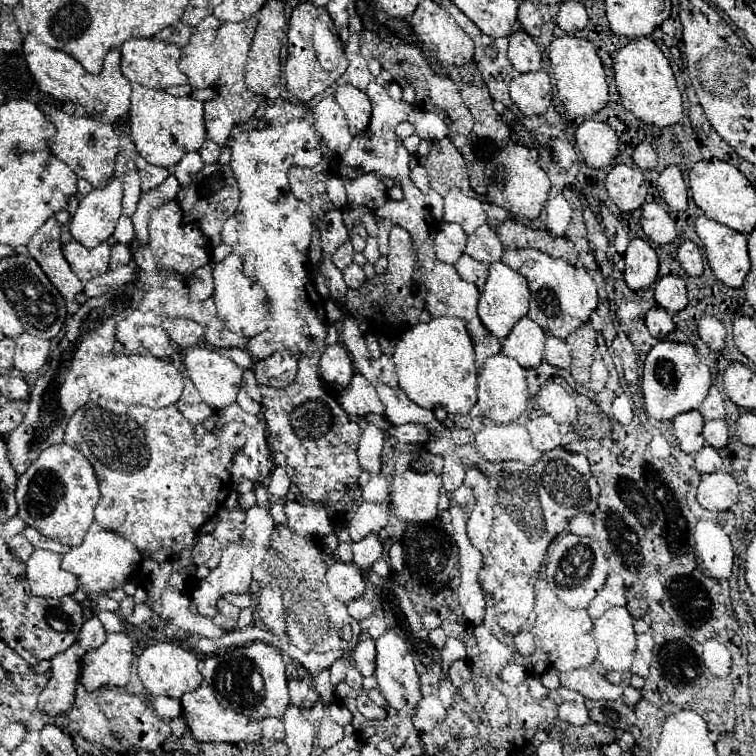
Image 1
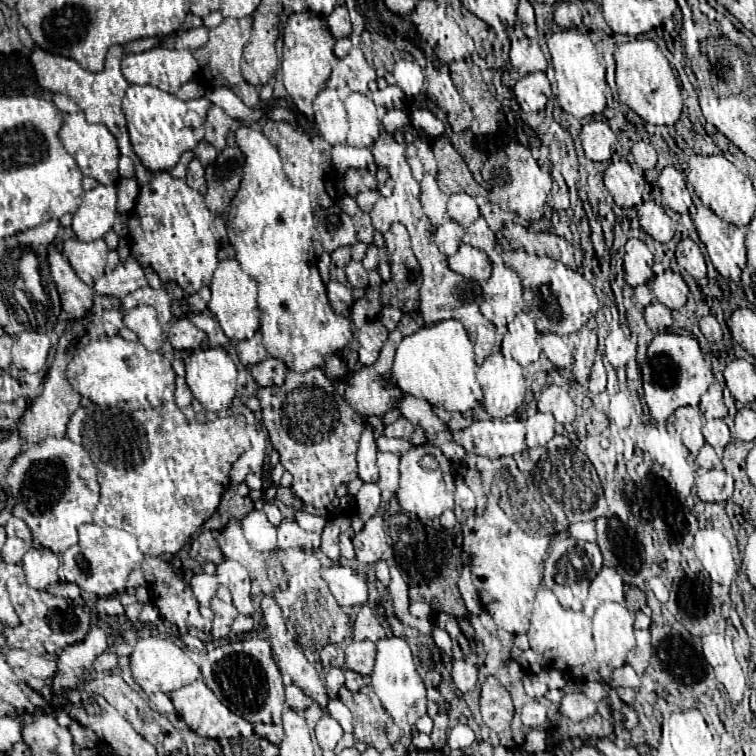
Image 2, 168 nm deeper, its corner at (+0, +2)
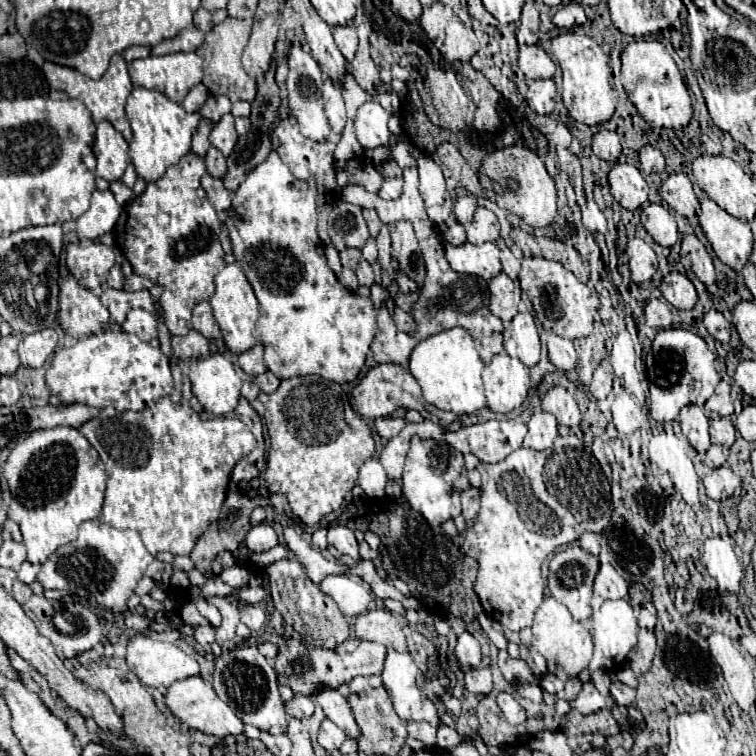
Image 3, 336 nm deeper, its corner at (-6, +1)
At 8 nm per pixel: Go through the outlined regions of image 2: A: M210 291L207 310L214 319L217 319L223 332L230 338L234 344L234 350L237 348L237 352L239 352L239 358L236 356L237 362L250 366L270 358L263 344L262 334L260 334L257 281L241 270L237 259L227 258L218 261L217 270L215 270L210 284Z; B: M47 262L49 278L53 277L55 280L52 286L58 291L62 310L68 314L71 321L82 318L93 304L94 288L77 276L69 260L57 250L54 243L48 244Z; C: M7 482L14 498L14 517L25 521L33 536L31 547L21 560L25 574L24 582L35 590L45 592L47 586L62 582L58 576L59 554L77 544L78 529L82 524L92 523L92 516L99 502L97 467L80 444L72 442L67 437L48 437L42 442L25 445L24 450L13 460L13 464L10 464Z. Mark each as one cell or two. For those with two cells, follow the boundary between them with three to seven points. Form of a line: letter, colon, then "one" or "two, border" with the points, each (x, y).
A: two, border (259, 331), (251, 337), (239, 340), (234, 345)
B: one
C: two, border (31, 545), (44, 546), (58, 554)

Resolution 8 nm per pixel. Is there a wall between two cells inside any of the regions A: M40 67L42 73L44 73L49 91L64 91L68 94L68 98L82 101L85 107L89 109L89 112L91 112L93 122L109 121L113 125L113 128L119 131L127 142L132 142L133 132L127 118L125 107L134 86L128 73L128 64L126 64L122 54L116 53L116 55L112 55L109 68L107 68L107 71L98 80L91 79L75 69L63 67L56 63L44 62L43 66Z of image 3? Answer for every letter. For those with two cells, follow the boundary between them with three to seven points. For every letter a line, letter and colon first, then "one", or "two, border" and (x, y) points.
A: one

